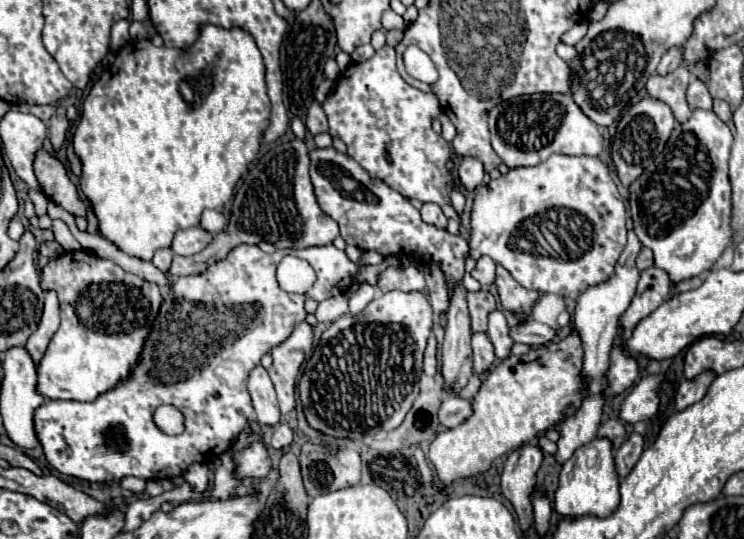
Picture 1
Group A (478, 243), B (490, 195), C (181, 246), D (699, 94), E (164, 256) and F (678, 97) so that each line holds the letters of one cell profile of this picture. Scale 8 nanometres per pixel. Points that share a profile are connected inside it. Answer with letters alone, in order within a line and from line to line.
A B
C
D
E
F

